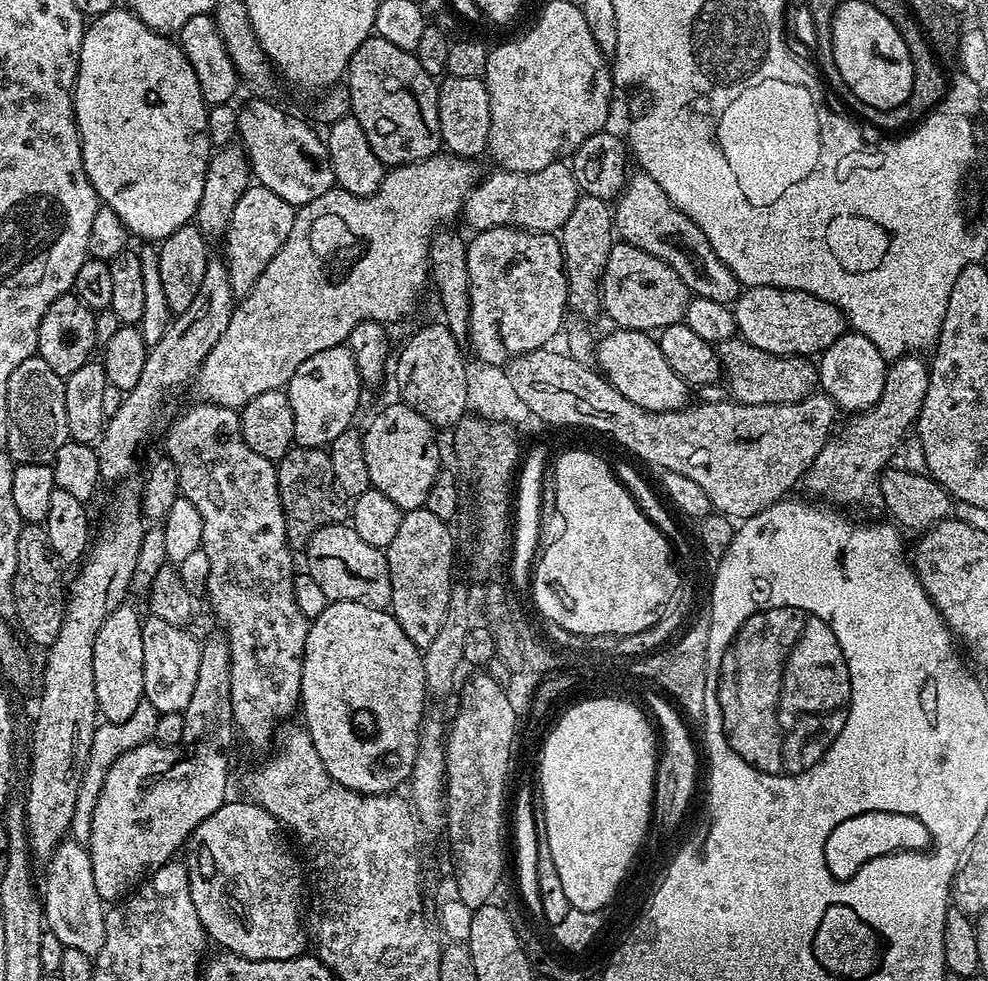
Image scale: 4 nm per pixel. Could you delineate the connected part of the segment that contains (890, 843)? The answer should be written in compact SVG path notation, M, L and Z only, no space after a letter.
M863 812L854 814L834 830L830 830L830 838L826 838L824 857L830 874L839 880L849 880L866 862L874 858L891 856L894 852L923 852L933 843L928 828L917 816L898 814L897 812Z

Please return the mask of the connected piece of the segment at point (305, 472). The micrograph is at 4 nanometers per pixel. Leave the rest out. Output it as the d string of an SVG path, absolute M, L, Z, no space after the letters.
M294 446L277 463L276 477L286 518L287 540L294 550L307 547L309 538L322 526L343 524L349 519L349 505L337 487L331 458L325 449Z

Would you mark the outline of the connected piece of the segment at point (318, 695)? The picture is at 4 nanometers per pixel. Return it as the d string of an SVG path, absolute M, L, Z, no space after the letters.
M333 600L318 614L316 620L311 621L306 634L306 650L304 651L304 661L302 662L302 690L300 691L299 707L304 708L303 723L308 729L310 738L314 742L314 750L318 750L318 758L322 758L322 766L342 786L346 786L355 792L365 792L367 796L382 796L392 794L397 791L400 783L407 781L412 774L414 758L420 745L420 726L426 719L424 713L424 700L426 701L426 691L424 683L423 655L421 649L417 648L410 638L406 638L406 630L398 626L396 617L391 611L383 608L367 608L358 602L342 602Z

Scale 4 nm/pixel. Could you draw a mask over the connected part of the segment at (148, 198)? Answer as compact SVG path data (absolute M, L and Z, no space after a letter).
M124 6L114 7L95 17L84 30L82 54L76 75L76 88L72 91L72 101L82 146L84 172L90 178L101 205L114 210L114 214L122 218L122 222L133 237L141 236L139 239L144 242L159 242L165 240L170 234L174 234L174 230L178 230L195 217L198 202L202 198L202 186L206 182L208 161L214 151L212 143L208 140L209 105L205 104L202 98L202 90L198 86L198 74L194 74L194 66L190 66L186 54L171 35L155 32L153 28L146 27L133 12L128 11Z

